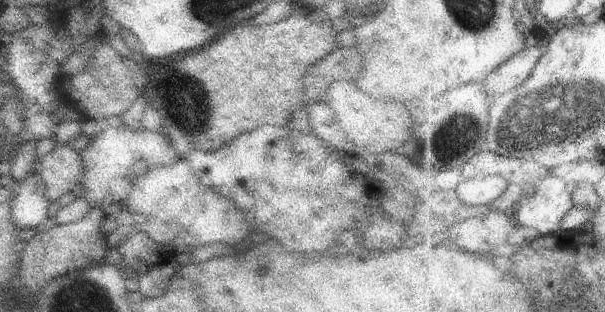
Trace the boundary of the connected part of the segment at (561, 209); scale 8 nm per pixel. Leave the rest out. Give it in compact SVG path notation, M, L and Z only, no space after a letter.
M548 176L538 184L536 196L526 200L513 216L522 227L536 228L544 236L554 235L563 230L562 221L574 207L566 180Z

